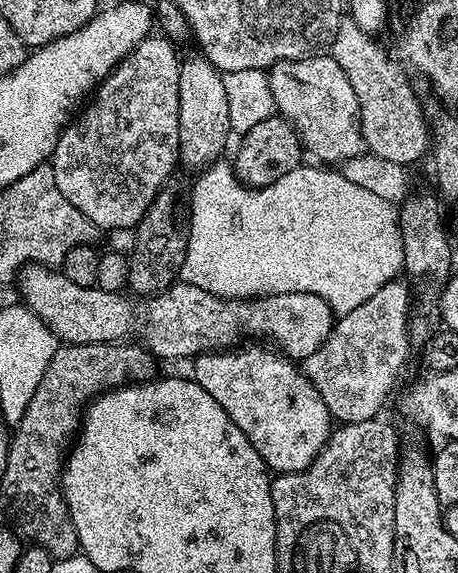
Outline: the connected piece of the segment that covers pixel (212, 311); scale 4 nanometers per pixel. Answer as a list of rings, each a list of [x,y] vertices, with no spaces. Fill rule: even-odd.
[[[30,263],[27,267],[20,268],[19,283],[23,305],[49,327],[61,344],[118,343],[132,337],[136,331],[135,338],[144,339],[140,340],[143,346],[160,361],[188,358],[191,360],[209,351],[232,349],[241,341],[251,340],[248,339],[251,335],[256,338],[253,340],[267,341],[273,348],[283,352],[287,358],[302,361],[310,357],[310,353],[317,351],[326,341],[326,337],[330,337],[334,322],[334,312],[330,309],[330,305],[322,301],[322,297],[314,297],[314,293],[305,291],[282,291],[251,299],[223,299],[214,293],[206,293],[206,289],[198,289],[189,283],[177,281],[166,291],[141,298],[140,304],[135,307],[127,299],[127,294],[119,291],[104,291],[98,286],[74,285],[74,281],[70,281],[70,277],[66,277],[63,270],[46,267],[42,263]]]

